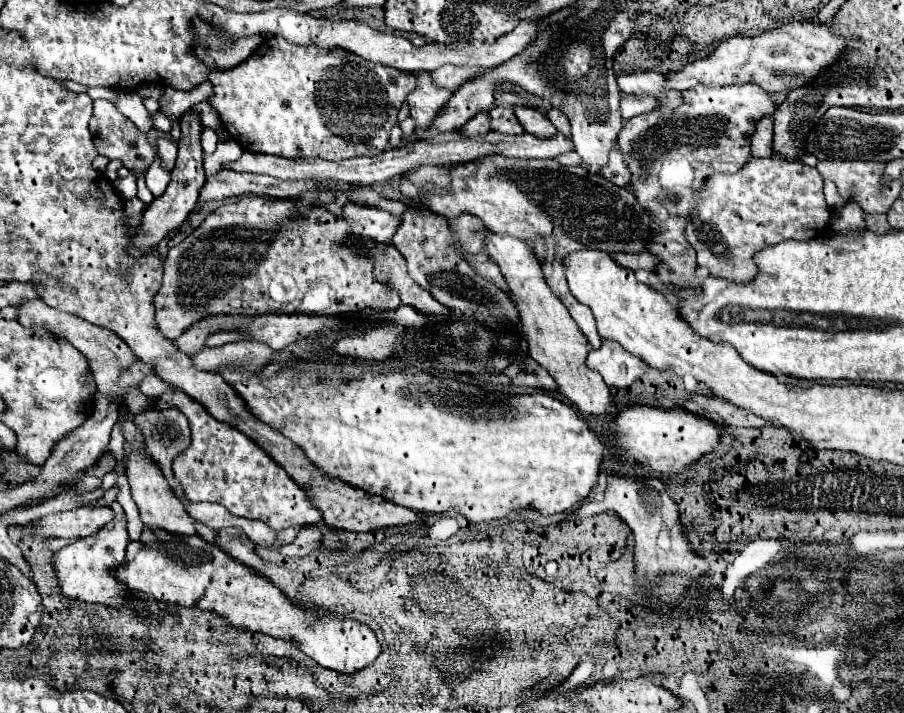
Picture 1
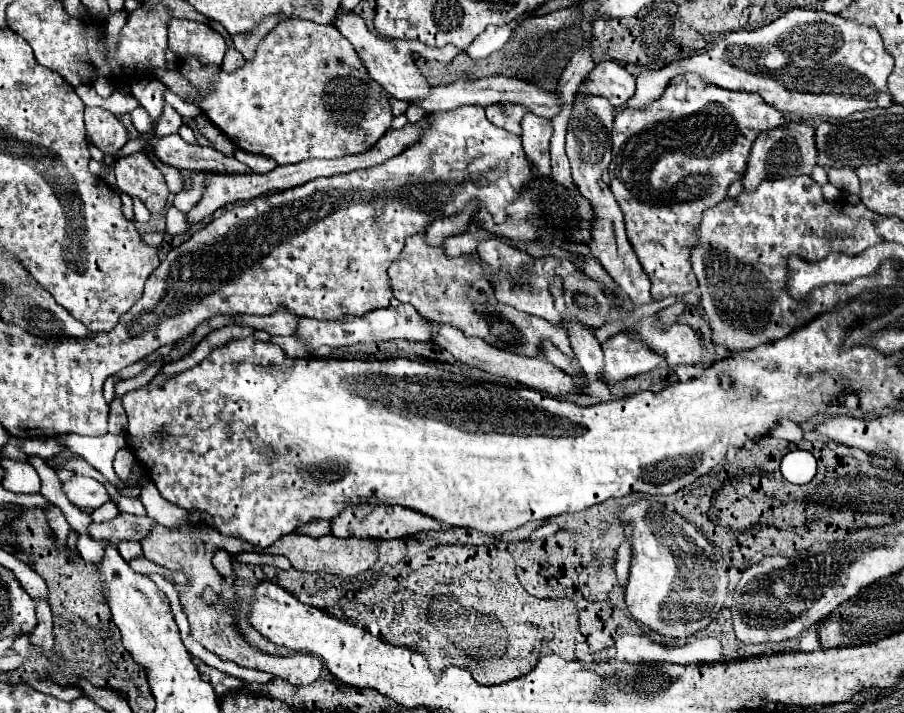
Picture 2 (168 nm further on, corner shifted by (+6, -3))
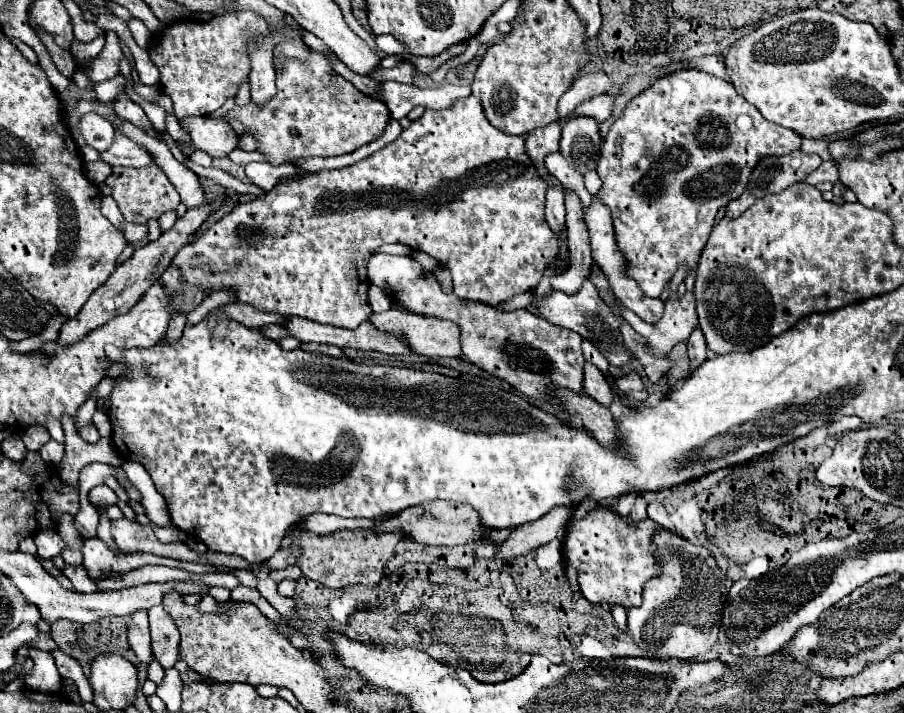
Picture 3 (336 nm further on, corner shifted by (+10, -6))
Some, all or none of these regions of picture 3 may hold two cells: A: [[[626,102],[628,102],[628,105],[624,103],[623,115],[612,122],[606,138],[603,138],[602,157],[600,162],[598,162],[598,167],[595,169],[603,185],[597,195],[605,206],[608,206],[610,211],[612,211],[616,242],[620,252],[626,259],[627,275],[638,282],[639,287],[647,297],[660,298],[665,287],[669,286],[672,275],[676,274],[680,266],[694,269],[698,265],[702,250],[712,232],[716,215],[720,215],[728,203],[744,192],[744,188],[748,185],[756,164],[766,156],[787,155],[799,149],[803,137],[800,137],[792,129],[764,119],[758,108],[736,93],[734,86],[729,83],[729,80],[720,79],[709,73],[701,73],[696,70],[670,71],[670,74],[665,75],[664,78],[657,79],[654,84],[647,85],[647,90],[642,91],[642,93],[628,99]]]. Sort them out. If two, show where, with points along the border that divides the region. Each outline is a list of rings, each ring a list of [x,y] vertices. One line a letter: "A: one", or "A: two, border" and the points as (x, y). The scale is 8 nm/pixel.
A: one

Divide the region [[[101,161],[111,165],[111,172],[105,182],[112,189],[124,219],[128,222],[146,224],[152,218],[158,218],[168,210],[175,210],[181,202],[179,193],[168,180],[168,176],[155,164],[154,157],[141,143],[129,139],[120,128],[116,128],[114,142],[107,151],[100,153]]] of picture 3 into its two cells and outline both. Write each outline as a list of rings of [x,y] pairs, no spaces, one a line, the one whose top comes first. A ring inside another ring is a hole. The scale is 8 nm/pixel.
[[[116,128],[114,142],[107,151],[100,153],[101,161],[111,167],[125,166],[144,168],[155,164],[154,157],[141,143],[129,139],[120,128]]]
[[[158,165],[144,168],[111,167],[105,182],[112,189],[111,197],[115,199],[122,216],[128,222],[146,224],[148,220],[156,219],[168,210],[175,210],[181,202],[179,193]]]

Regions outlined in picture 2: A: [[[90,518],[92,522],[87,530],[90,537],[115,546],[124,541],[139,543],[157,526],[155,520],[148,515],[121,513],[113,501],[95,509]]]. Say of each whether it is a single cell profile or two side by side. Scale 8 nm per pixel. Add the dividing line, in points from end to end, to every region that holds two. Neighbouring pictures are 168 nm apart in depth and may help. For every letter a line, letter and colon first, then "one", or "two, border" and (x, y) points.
A: two, border (121, 513), (106, 521), (92, 522)

